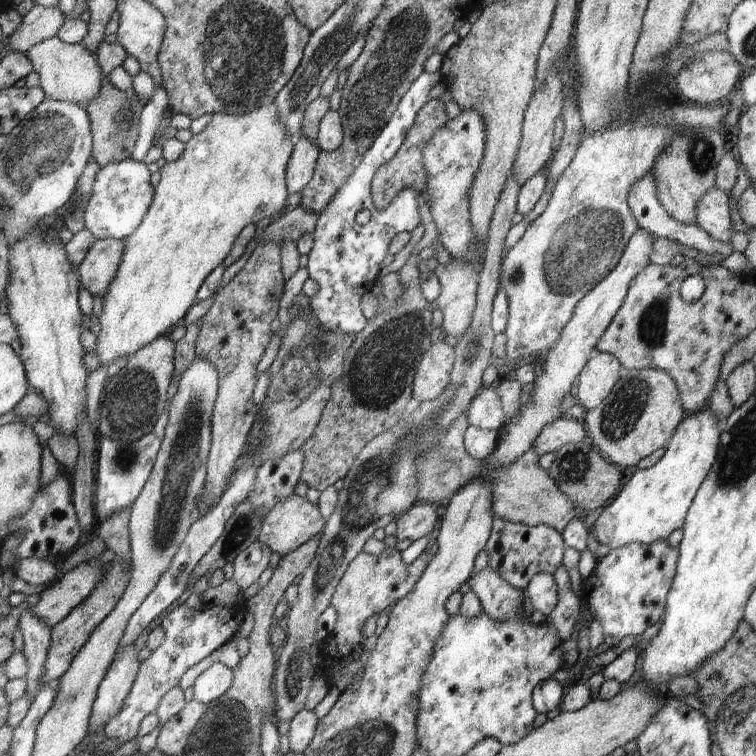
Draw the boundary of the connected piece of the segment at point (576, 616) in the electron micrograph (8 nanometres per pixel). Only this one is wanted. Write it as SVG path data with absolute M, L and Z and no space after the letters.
M563 566L553 575L553 580L557 587L557 606L546 618L546 624L555 630L560 641L565 642L572 636L582 614L582 599L572 591L569 575Z

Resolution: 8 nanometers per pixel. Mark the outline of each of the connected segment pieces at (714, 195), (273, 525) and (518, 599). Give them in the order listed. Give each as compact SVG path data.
M715 187L704 194L696 206L696 225L713 240L730 245L735 234L730 215L730 200L726 193Z
M294 494L282 502L278 502L278 505L270 510L263 521L257 541L266 544L271 553L277 552L284 556L291 554L302 547L302 544L316 537L324 527L325 523L317 506L309 502L306 497L302 498Z
M489 567L472 574L467 582L492 621L510 621L524 612L522 590L509 586Z

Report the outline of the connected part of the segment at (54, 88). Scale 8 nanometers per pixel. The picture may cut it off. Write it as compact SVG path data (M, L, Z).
M53 37L37 43L25 56L30 60L33 71L40 75L39 88L42 88L47 99L78 104L99 96L104 74L95 54L87 52L80 44L64 43Z

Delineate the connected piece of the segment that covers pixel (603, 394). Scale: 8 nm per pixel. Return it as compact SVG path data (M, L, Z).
M593 351L584 369L576 374L579 375L574 377L577 380L573 394L588 411L604 403L626 371L614 356Z

